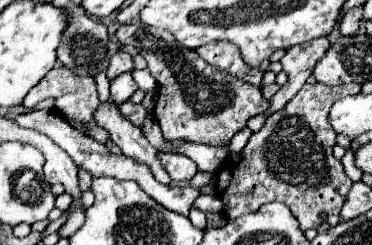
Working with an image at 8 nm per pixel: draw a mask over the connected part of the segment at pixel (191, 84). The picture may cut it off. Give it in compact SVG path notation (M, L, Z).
M140 21L120 25L116 37L122 45L134 45L138 53L148 61L148 71L158 81L158 101L154 107L154 119L158 121L164 139L186 139L206 145L224 145L232 135L246 127L246 121L258 113L264 113L270 103L262 97L260 87L244 83L228 73L222 73L198 57L196 51L182 49L174 37L158 37L156 29L142 25Z

